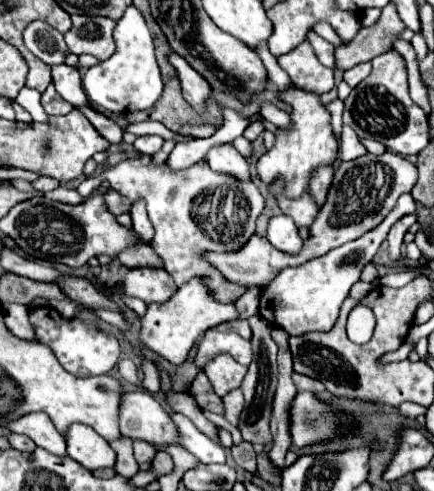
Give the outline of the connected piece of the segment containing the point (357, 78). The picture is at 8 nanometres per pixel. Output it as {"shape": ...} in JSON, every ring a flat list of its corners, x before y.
{"shape":[[370,62,358,64,358,66,354,66,354,68,350,68,350,70,344,72,344,80,354,88,354,86,358,86,370,74,370,70,372,70,372,64]]}

